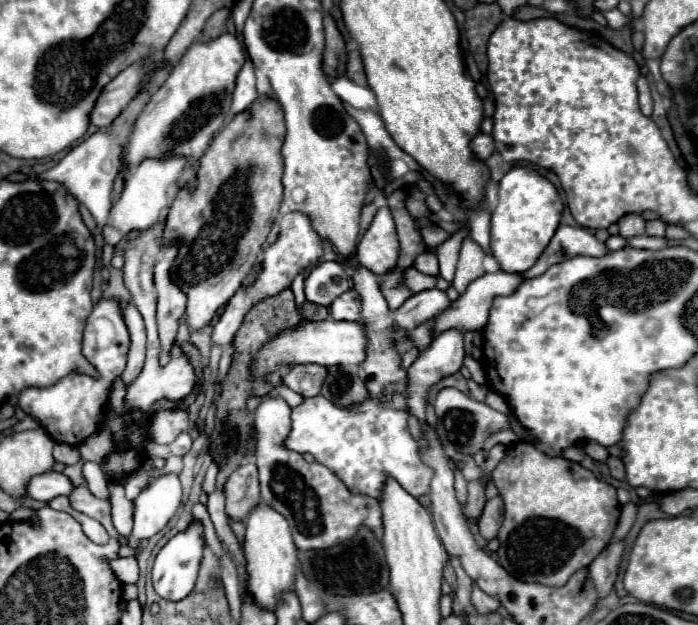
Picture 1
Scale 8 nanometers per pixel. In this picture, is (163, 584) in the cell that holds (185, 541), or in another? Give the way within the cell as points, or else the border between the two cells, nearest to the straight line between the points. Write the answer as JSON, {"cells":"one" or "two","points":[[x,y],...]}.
{"cells":"one","points":[[169,576]]}

